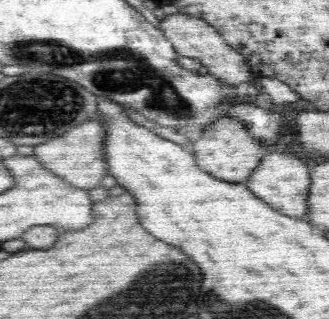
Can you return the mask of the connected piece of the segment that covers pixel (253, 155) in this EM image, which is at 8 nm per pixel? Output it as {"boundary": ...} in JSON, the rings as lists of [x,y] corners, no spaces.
{"boundary":[[[220,117],[217,121],[206,125],[200,131],[201,136],[193,143],[193,154],[196,164],[213,177],[222,180],[241,183],[249,179],[253,169],[261,163],[267,154],[267,148],[259,144],[259,140],[245,128],[245,124],[231,118]]]}

